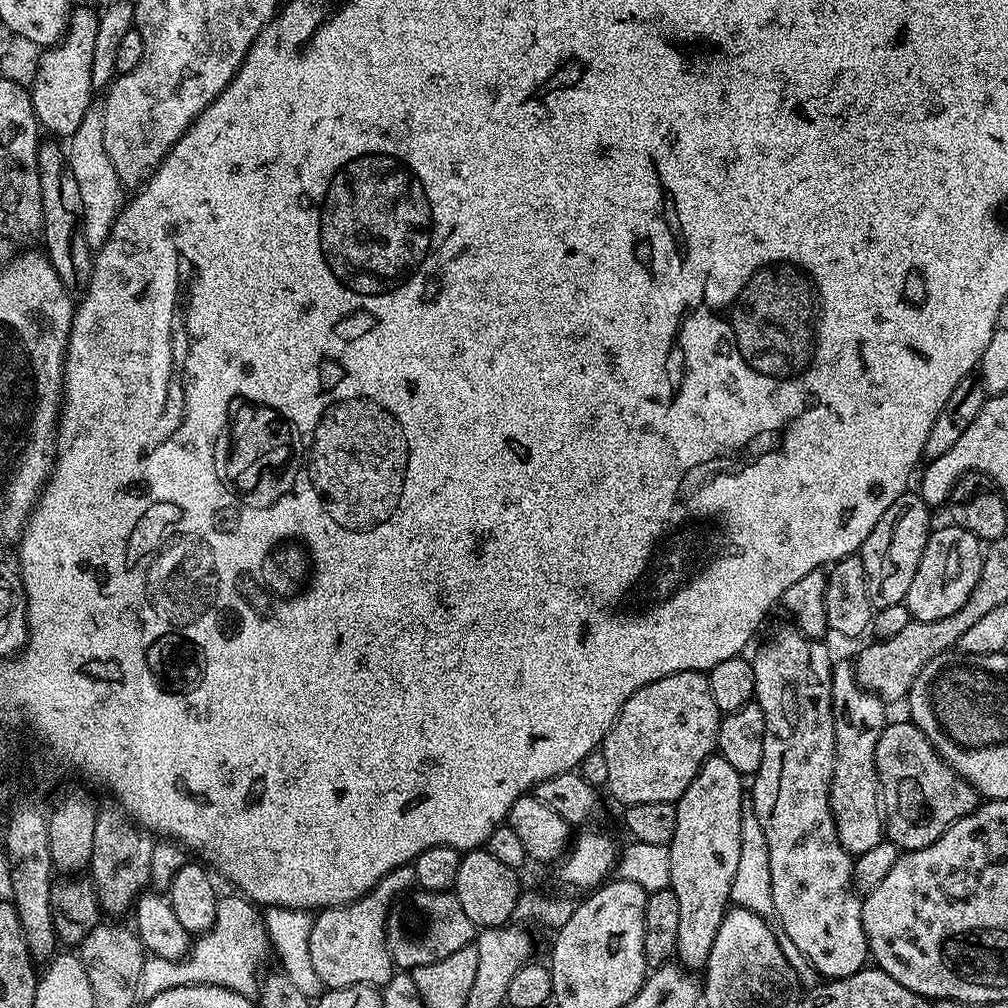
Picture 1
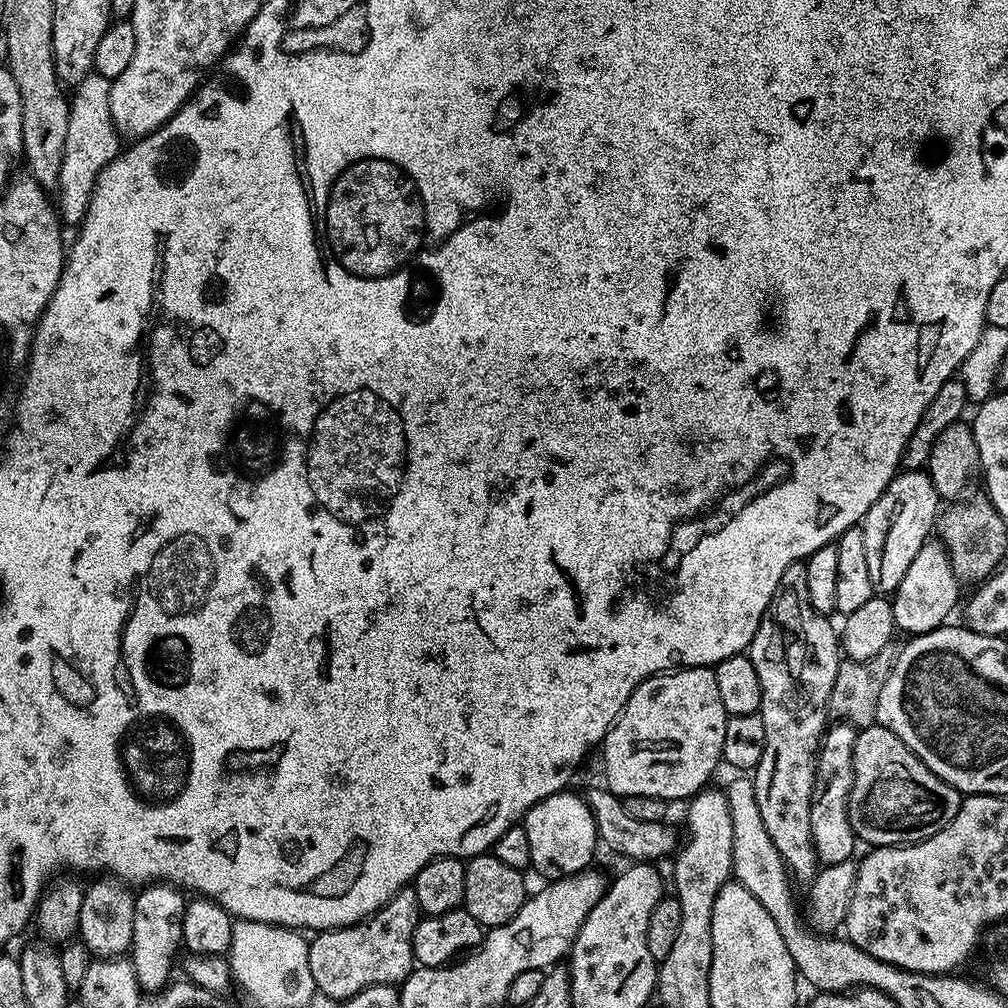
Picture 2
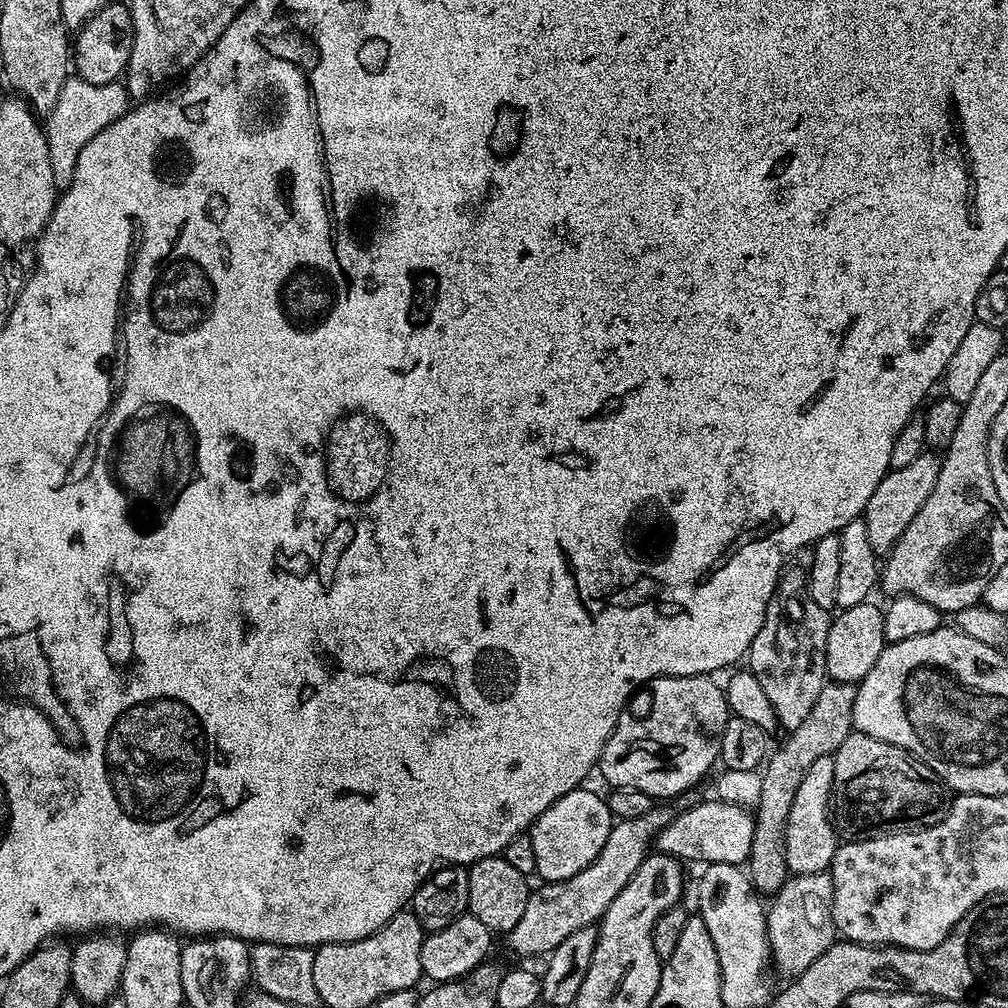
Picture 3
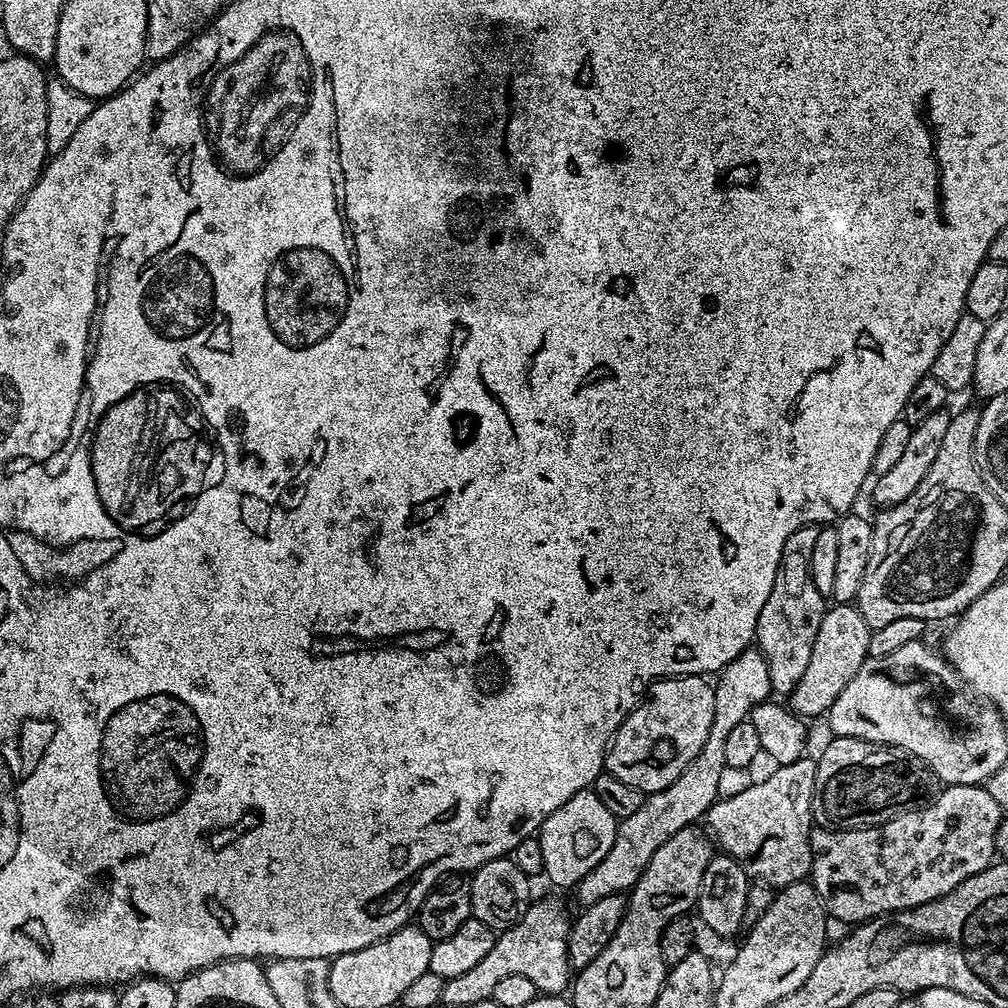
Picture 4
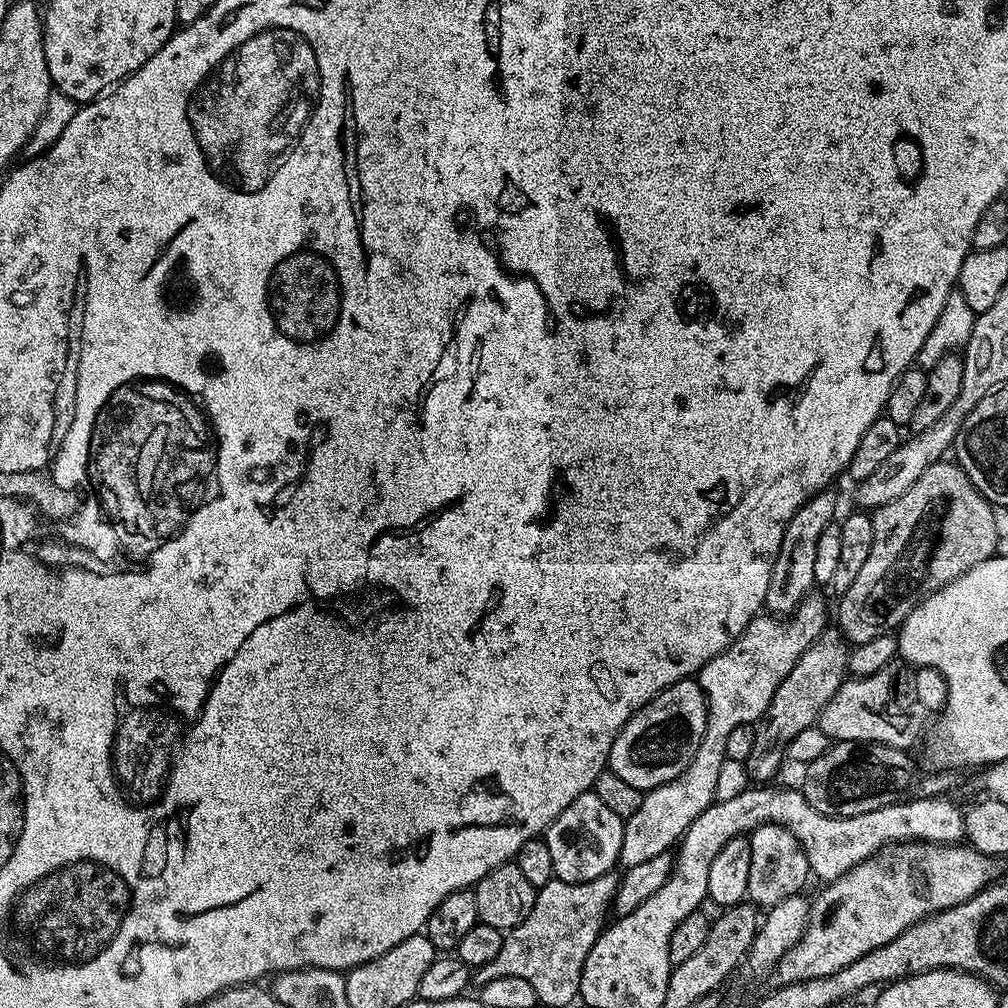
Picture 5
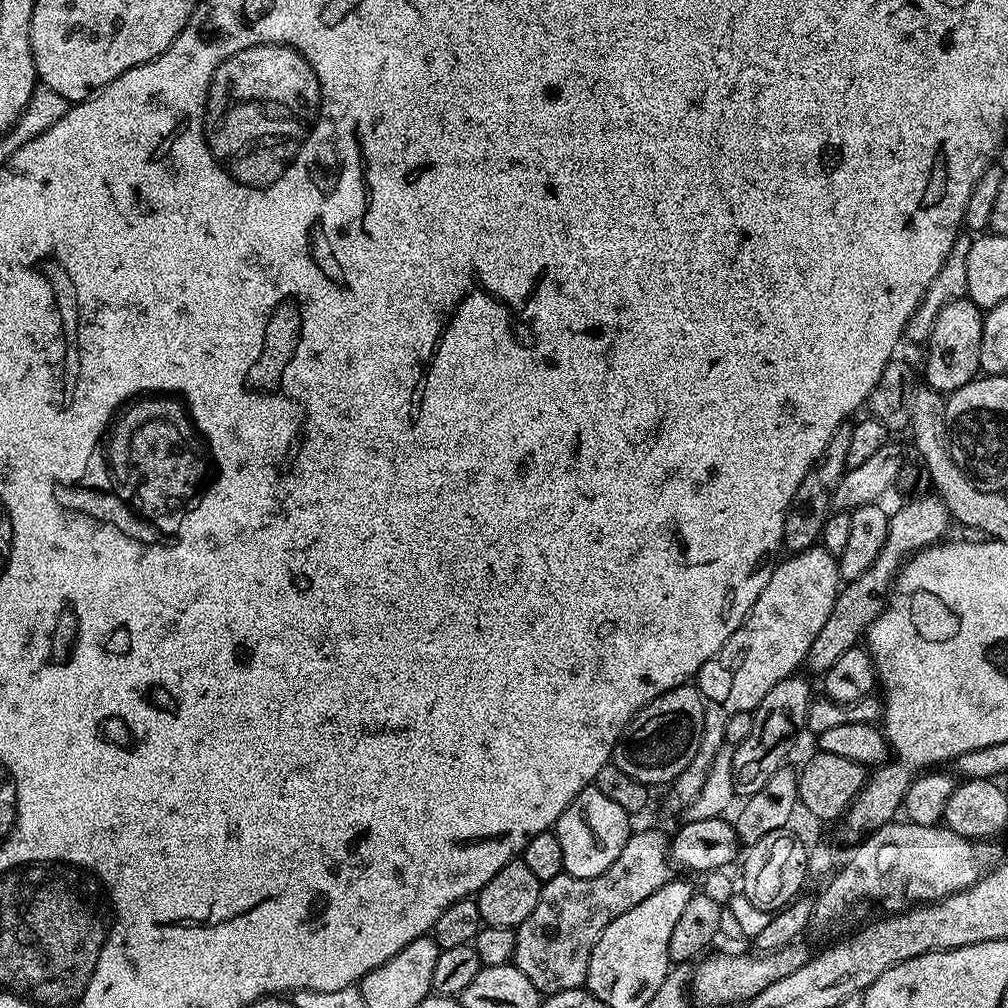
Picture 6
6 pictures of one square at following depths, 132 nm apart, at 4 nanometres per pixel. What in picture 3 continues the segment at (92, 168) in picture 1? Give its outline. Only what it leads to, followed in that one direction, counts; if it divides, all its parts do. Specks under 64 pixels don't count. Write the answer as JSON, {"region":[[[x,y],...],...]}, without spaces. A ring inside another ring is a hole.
{"region":[[[69,75],[62,86],[62,94],[58,94],[58,102],[54,102],[54,110],[47,113],[44,128],[44,137],[50,150],[50,170],[54,170],[57,189],[63,190],[72,183],[74,166],[78,166],[78,154],[82,154],[82,146],[86,146],[94,134],[110,126],[110,122],[122,118],[129,107],[130,97],[123,83],[95,84],[86,82],[78,75]]]}

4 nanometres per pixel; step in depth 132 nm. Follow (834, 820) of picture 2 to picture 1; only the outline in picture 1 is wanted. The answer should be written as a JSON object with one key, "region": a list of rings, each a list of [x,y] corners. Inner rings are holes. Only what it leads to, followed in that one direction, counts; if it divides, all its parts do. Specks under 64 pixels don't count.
{"region":[[[837,659],[832,665],[832,721],[836,739],[836,761],[832,775],[832,817],[836,820],[838,838],[846,851],[853,857],[861,856],[866,850],[878,846],[885,839],[884,818],[878,803],[878,777],[876,775],[876,743],[886,725],[885,701],[862,683],[853,661]]]}

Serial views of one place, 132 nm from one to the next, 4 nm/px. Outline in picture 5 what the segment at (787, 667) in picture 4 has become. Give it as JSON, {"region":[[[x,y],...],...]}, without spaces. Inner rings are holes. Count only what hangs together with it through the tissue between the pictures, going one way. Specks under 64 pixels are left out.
{"region":[[[825,490],[814,494],[798,509],[794,518],[786,526],[782,534],[782,546],[778,550],[778,558],[770,574],[770,586],[766,590],[764,608],[777,617],[784,618],[795,612],[796,607],[813,591],[816,579],[814,578],[814,561],[818,547],[818,538],[822,530],[830,526],[837,519],[836,496],[832,490]]]}

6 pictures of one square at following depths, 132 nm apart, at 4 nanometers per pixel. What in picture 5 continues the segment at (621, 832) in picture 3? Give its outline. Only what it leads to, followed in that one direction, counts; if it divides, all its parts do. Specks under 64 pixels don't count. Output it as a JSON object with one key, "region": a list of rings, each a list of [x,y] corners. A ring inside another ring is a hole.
{"region":[[[809,594],[787,618],[758,614],[728,649],[710,658],[710,662],[700,668],[700,688],[708,702],[702,742],[690,766],[686,766],[678,778],[647,789],[642,806],[638,806],[636,813],[624,822],[619,859],[624,868],[633,868],[638,866],[638,862],[646,862],[646,858],[669,851],[692,825],[694,818],[712,805],[718,790],[718,773],[722,771],[722,762],[728,759],[726,742],[731,732],[743,724],[755,725],[763,717],[770,706],[770,698],[774,698],[774,690],[782,686],[786,674],[794,670],[798,658],[802,658],[802,654],[829,624],[830,608],[816,594]]]}

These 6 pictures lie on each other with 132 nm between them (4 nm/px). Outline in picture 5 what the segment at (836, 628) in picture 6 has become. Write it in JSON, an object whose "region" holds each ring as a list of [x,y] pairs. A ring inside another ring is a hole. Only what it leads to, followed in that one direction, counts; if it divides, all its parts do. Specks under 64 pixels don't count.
{"region":[[[948,458],[930,466],[926,474],[922,474],[906,494],[902,494],[902,498],[894,498],[894,502],[886,502],[886,506],[875,509],[871,513],[874,547],[870,549],[866,562],[862,562],[862,570],[854,574],[850,590],[842,593],[840,605],[834,608],[835,623],[849,645],[895,633],[910,610],[917,608],[926,597],[966,574],[966,570],[978,566],[978,562],[997,555],[996,543],[1000,540],[1000,532],[996,529],[996,512],[997,509],[970,482],[959,464]]]}

